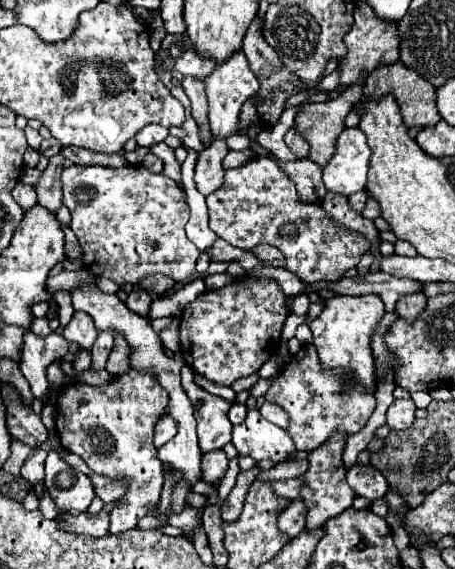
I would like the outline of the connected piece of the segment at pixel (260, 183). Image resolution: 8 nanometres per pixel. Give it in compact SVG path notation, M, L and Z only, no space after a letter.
M254 157L242 167L228 169L220 189L206 197L210 229L224 241L240 249L268 243L284 253L286 269L304 283L338 281L344 271L354 269L370 243L358 231L350 231L330 219L320 205L298 201L296 189L286 173L268 157Z

